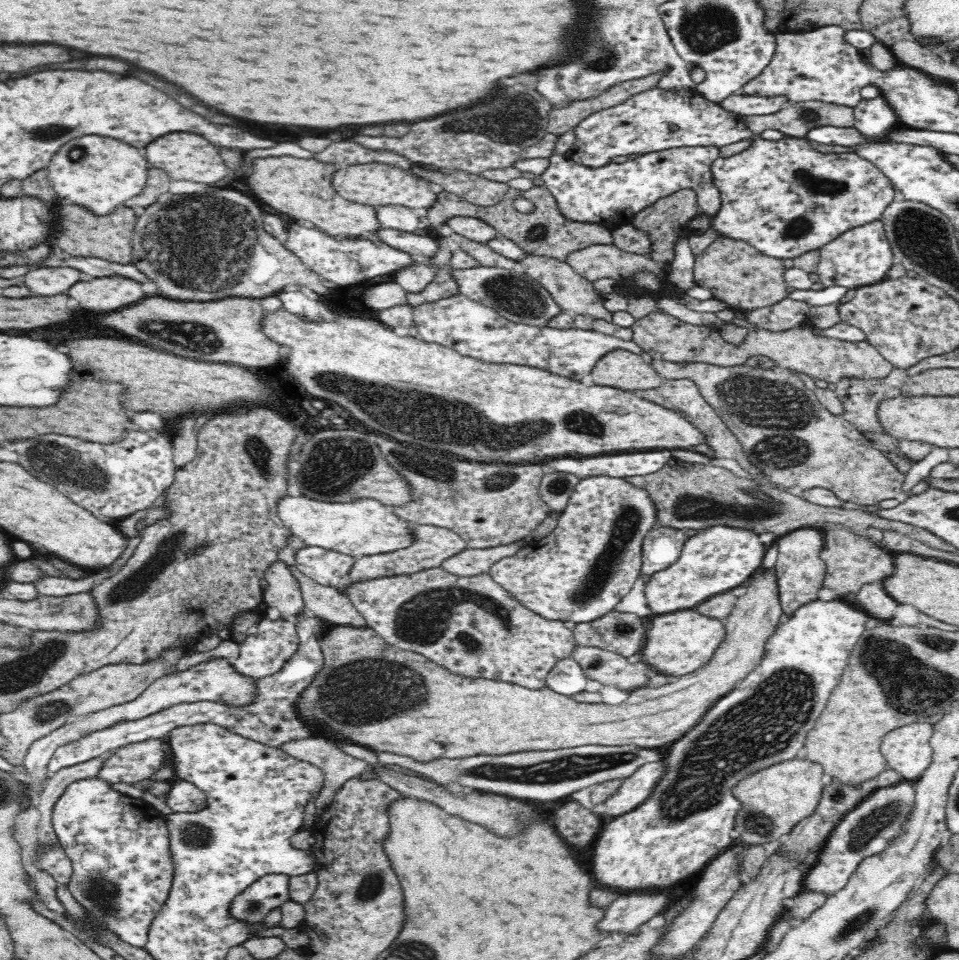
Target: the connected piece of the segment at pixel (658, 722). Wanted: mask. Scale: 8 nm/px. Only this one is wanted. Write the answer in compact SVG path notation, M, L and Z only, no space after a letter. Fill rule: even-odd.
M758 569L744 584L745 593L735 602L730 616L724 620L726 636L716 650L708 666L678 677L674 684L653 688L643 687L629 691L628 698L618 704L588 704L575 701L572 697L558 694L547 687L538 690L528 689L508 682L496 682L484 678L465 678L428 660L420 654L388 645L374 630L366 627L332 626L332 630L322 637L319 644L324 657L322 670L315 680L306 687L298 700L298 713L312 729L319 734L322 729L332 739L352 741L353 744L367 746L376 752L385 751L412 758L416 762L436 759L464 759L478 754L502 756L526 750L558 750L558 748L578 748L584 745L624 746L636 745L648 750L660 748L680 740L691 728L698 724L725 694L736 688L737 684L758 666L765 654L766 642L772 637L783 614L778 599L778 577L776 569L768 572ZM374 700L374 716L390 716L374 722L358 722L350 718L372 716L368 702Z

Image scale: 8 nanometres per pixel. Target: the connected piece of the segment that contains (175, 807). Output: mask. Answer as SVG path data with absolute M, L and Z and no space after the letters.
M180 778L168 783L160 790L160 796L172 808L173 812L199 811L207 805L204 792L194 784Z

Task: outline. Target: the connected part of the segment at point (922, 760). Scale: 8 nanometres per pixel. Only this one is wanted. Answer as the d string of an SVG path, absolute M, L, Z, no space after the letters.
M922 721L901 726L885 734L881 754L887 766L906 781L914 782L920 778L932 761L932 733L933 724Z

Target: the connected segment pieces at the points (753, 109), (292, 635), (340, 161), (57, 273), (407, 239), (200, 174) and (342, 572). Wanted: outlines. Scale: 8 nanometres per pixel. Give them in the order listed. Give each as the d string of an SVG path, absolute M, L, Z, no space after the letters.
M730 95L720 101L721 107L728 112L741 116L760 116L760 114L774 114L789 102L788 97Z
M263 619L253 630L256 634L247 636L246 640L239 644L239 656L232 659L231 664L239 674L258 680L276 674L284 666L284 663L298 651L299 637L294 619Z
M352 140L344 142L332 142L326 150L314 154L316 160L322 160L325 164L341 166L354 166L358 164L381 163L409 170L413 165L408 157L401 156L388 150L371 150Z
M41 267L33 269L24 275L24 284L40 296L56 296L66 292L72 284L83 280L84 274L80 271L66 267Z
M382 227L375 234L388 246L411 254L417 262L428 262L428 259L432 258L439 249L439 244L429 234L418 235L413 232Z
M166 134L162 138L156 138L146 148L150 164L162 166L161 170L168 172L171 180L190 180L190 182L202 182L202 184L213 185L218 180L226 178L228 170L216 150L206 138L198 134Z
M318 546L300 548L295 554L295 567L321 585L341 587L346 583L355 557Z

